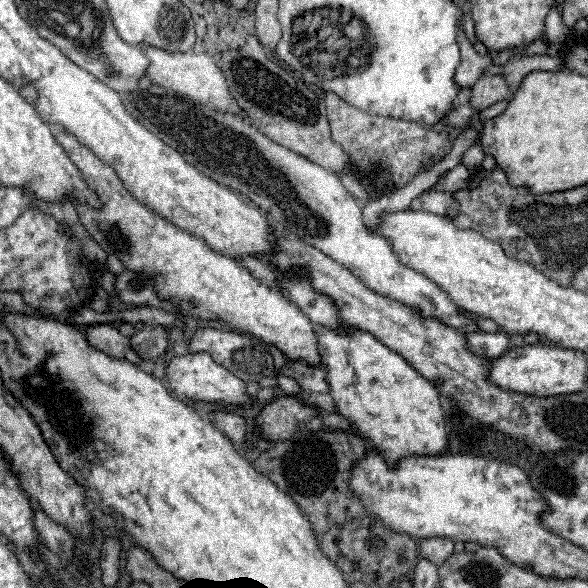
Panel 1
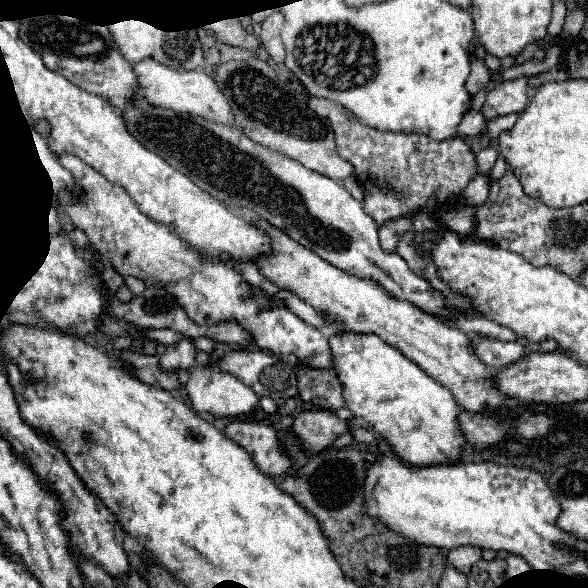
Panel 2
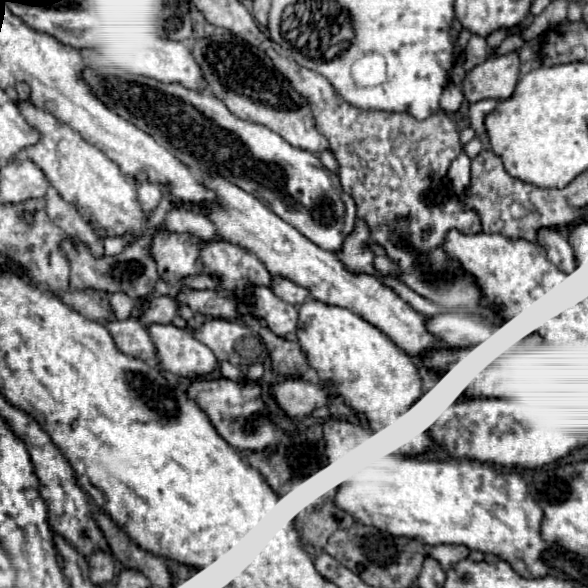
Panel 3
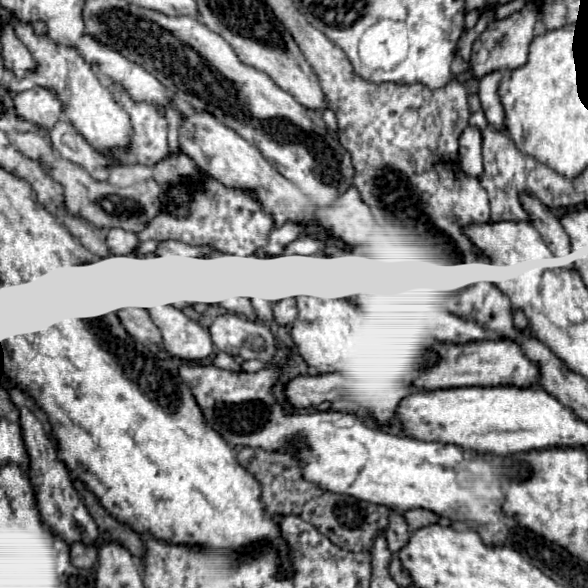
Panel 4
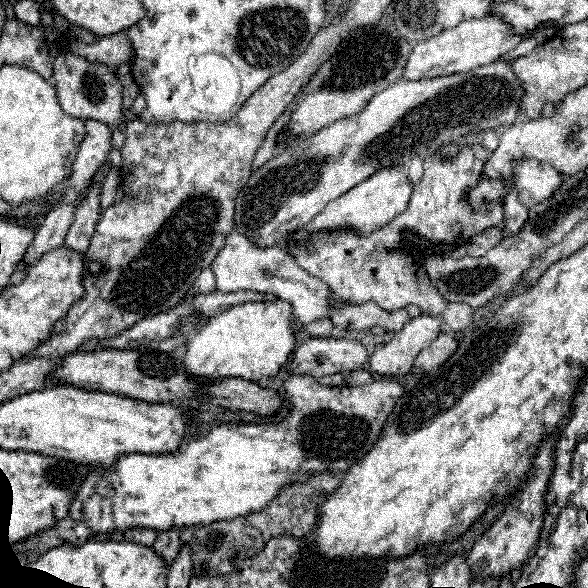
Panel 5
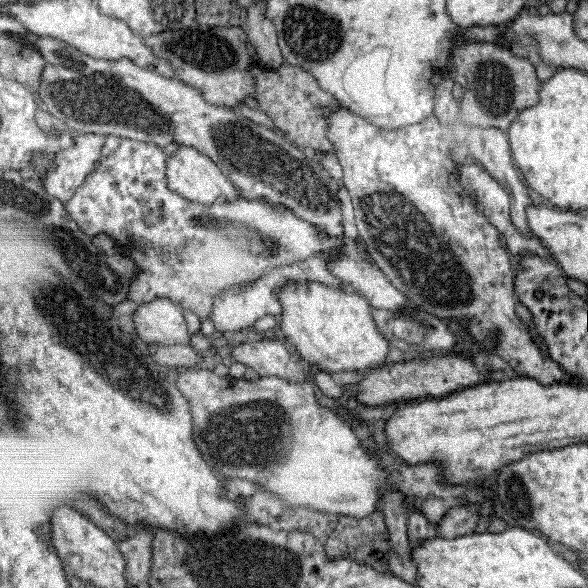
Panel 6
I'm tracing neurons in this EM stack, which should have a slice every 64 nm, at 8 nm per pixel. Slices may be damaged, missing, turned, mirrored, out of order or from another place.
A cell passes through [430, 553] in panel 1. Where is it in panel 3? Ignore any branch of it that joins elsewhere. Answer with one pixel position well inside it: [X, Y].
[449, 555]

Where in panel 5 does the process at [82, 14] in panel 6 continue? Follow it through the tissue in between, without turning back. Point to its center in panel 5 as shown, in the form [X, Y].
[475, 42]

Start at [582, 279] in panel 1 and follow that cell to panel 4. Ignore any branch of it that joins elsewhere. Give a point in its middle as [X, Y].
[556, 237]

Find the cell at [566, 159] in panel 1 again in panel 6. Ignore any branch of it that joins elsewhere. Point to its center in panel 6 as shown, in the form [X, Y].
[572, 147]

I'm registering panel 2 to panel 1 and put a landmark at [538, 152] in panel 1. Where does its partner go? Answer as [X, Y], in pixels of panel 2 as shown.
[550, 160]

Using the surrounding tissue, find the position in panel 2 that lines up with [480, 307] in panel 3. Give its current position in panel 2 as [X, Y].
[505, 325]

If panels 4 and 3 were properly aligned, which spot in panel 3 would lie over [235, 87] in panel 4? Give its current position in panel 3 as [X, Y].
[229, 139]

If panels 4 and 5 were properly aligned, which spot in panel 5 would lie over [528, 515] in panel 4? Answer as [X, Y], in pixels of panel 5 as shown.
[39, 517]

